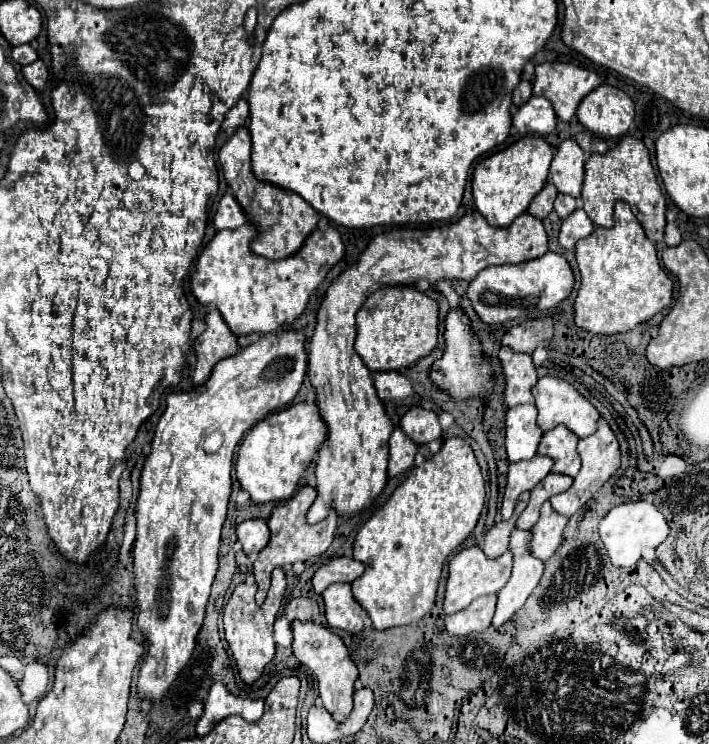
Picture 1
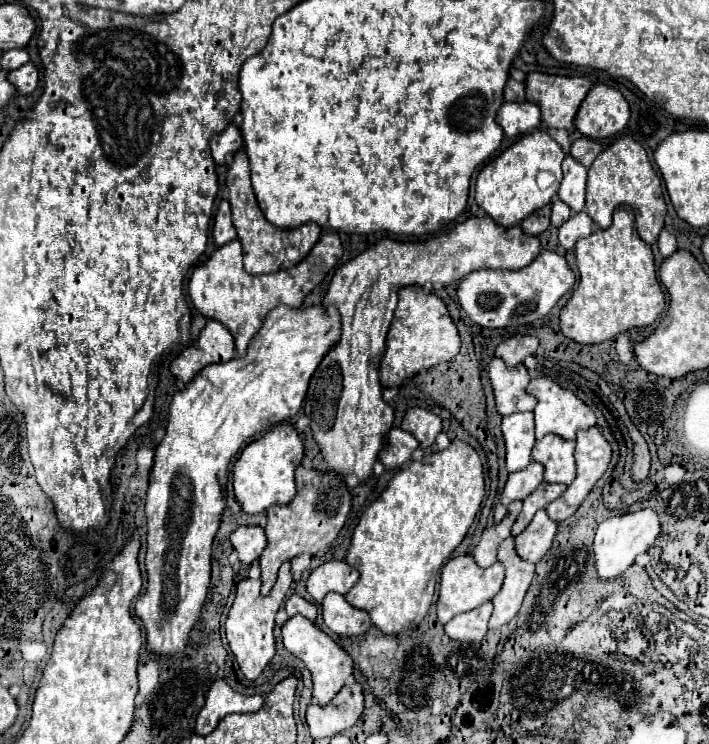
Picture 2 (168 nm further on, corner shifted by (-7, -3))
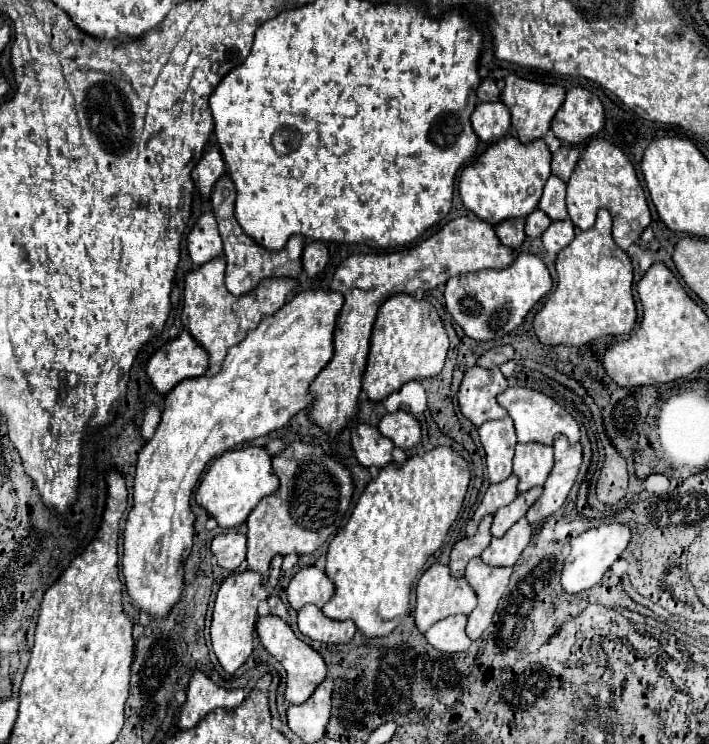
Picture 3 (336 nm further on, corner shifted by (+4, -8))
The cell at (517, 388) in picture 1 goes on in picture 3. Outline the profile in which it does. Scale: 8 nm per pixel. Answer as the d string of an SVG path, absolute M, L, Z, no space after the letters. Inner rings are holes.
M471 367L465 371L465 377L459 387L457 405L463 417L467 417L475 427L489 419L505 417L505 409L497 405L497 395L507 389L507 379L499 369L481 369Z

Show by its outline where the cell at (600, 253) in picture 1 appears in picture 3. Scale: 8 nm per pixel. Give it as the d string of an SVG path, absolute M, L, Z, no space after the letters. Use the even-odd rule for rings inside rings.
M607 209L597 211L597 221L593 229L579 231L575 239L559 251L555 259L557 269L557 285L543 307L535 313L533 331L543 345L585 345L597 337L605 335L625 335L631 333L635 327L635 301L631 291L633 281L633 267L623 249L619 249L611 237L611 215Z

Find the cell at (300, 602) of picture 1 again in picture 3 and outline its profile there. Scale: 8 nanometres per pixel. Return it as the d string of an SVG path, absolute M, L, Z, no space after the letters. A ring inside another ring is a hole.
M269 595L267 603L269 603L269 611L271 611L271 615L281 617L283 621L287 621L287 619L289 619L289 615L287 615L287 607L285 607L285 603L283 603L277 595Z

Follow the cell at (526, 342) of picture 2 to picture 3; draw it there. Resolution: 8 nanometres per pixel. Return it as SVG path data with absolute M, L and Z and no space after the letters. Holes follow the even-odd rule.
M503 345L503 347L493 347L487 353L483 353L477 359L477 365L483 367L483 369L495 369L495 367L503 365L509 359L513 359L513 349L509 345Z

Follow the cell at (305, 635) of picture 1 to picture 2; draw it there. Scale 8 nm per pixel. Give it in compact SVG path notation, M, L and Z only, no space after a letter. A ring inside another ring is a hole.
M304 616L290 618L282 626L282 640L284 640L286 650L290 654L294 654L296 658L300 658L306 664L306 668L312 672L316 704L326 706L328 702L332 702L336 698L336 694L346 686L346 682L350 682L350 678L354 674L352 658L326 632L322 632L312 620L308 620Z

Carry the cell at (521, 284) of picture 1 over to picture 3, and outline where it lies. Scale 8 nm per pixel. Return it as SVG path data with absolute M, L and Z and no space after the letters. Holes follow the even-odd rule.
M519 253L505 269L483 269L457 275L445 285L445 307L467 337L475 341L501 339L523 323L527 311L551 289L551 275L545 263L533 253Z

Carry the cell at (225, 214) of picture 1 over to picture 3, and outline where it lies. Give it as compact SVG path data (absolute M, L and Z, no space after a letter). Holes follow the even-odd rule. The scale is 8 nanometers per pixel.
M211 213L201 215L201 219L195 223L191 233L187 235L187 251L197 267L223 255L221 235L217 231L217 223Z

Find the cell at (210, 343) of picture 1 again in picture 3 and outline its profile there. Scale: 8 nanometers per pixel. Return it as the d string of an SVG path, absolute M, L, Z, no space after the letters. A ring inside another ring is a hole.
M183 331L177 339L165 343L157 349L147 361L147 377L151 379L153 387L167 395L177 383L193 377L201 377L207 373L209 355L187 331Z

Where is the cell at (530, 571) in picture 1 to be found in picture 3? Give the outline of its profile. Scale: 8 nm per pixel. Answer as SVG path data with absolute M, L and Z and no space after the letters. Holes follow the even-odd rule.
M475 557L467 563L465 581L477 593L477 607L469 613L469 621L467 621L467 629L465 629L469 639L473 639L473 641L479 639L481 633L491 623L497 603L507 589L511 571L513 571L511 567L489 567L479 557Z

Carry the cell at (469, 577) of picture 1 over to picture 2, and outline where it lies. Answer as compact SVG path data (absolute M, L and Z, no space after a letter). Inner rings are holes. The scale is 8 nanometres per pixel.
M468 554L464 556L456 556L452 560L448 560L448 564L442 570L442 578L440 578L440 598L438 598L438 620L442 624L446 624L448 620L452 620L456 614L474 610L476 606L484 604L488 598L492 600L504 582L504 564L494 564L490 568L480 568L476 564L476 560Z

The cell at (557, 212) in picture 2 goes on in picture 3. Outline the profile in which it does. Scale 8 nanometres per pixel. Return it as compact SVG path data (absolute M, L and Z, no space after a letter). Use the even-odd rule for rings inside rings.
M535 209L533 213L527 215L525 219L525 235L527 237L541 237L541 233L549 227L549 219L545 217L545 213L539 213L539 209Z

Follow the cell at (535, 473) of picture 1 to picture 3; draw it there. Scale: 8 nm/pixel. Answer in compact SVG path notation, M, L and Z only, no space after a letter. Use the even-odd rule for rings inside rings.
M513 475L507 477L505 481L497 483L497 485L489 485L481 505L475 509L473 517L467 521L467 527L465 527L467 537L477 531L477 523L481 521L481 517L493 515L497 509L509 505L515 497L517 497L517 477L513 477Z

